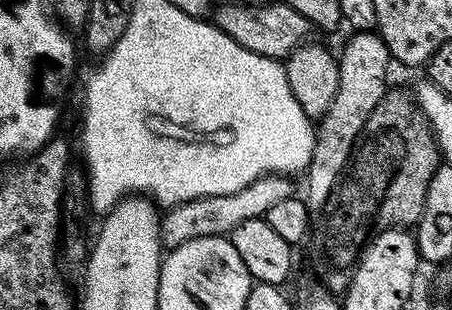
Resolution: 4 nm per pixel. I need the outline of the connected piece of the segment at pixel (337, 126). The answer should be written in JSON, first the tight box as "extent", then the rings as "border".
{"extent":[305,31,393,215],"border":[[[375,31],[352,32],[350,36],[351,38],[343,45],[343,54],[340,52],[337,57],[339,62],[337,95],[333,95],[329,111],[318,122],[313,155],[305,170],[307,185],[311,188],[305,193],[305,200],[307,208],[315,215],[322,214],[327,205],[327,196],[341,179],[361,131],[367,126],[367,120],[373,115],[377,103],[381,103],[389,88],[387,72],[390,71],[391,65],[393,66],[393,58],[383,38]]]}

